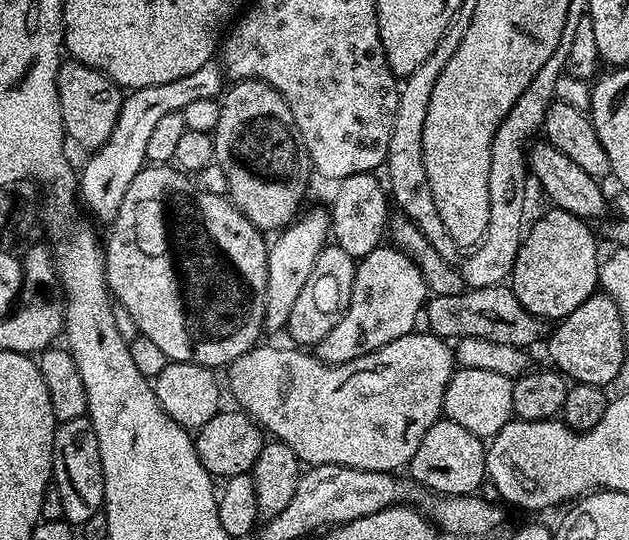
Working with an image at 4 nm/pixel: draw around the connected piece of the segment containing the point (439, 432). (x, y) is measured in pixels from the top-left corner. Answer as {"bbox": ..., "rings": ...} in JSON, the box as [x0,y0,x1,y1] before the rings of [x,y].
{"bbox":[409,417,487,495],"rings":[[[440,417],[421,437],[417,453],[413,453],[409,472],[428,492],[437,495],[474,495],[487,479],[487,449],[484,440],[453,420]]]}

